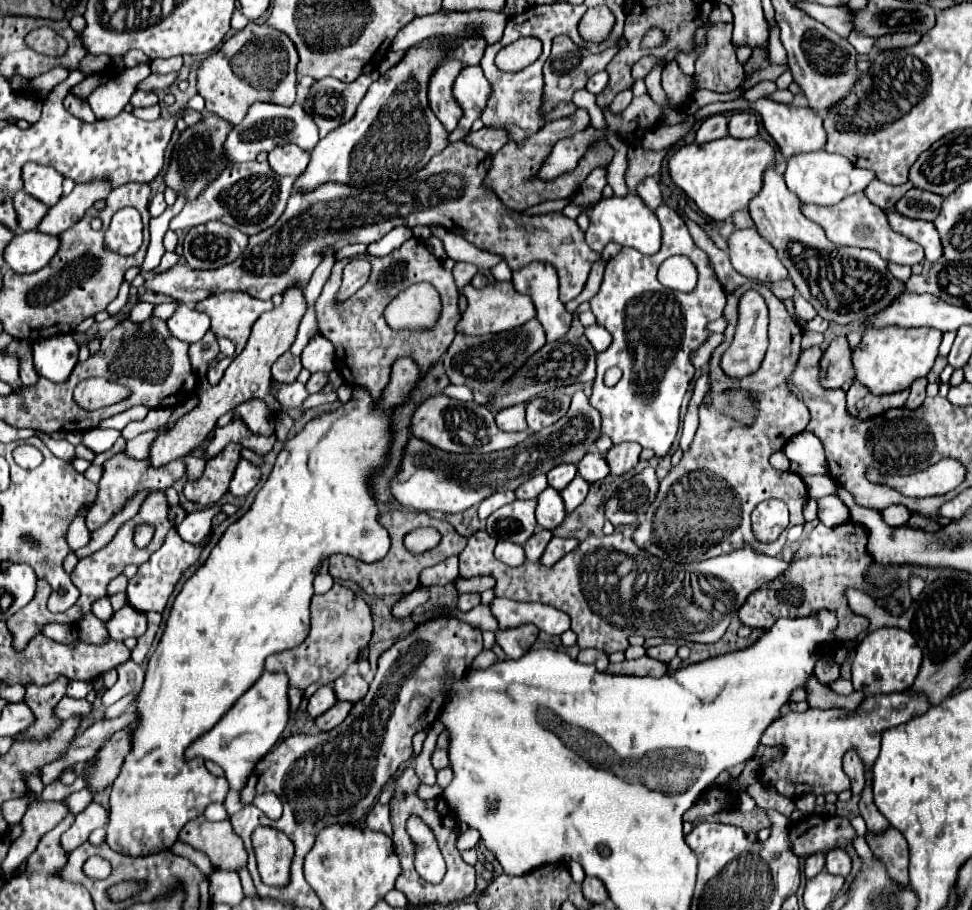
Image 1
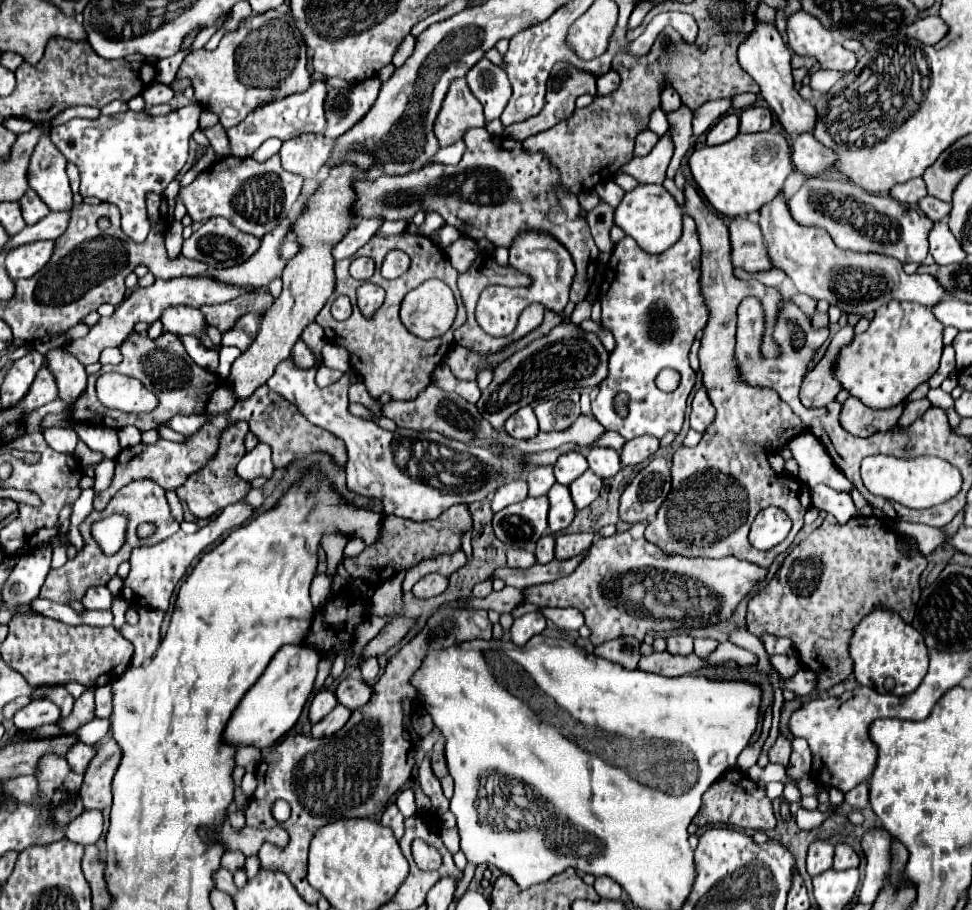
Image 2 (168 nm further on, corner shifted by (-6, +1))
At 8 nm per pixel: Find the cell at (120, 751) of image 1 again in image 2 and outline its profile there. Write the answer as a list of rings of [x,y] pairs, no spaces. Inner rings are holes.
[[[114,740],[102,744],[92,758],[86,774],[84,784],[80,790],[80,800],[84,810],[104,810],[112,804],[112,778],[120,762],[120,748]]]

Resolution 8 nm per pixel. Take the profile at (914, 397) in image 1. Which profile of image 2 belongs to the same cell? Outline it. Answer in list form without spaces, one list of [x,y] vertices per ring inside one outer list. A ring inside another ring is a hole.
[[[928,398],[906,402],[904,412],[902,412],[900,420],[898,420],[898,426],[910,426],[910,424],[912,424],[916,418],[920,418],[920,416],[930,408],[930,406],[932,406],[932,404],[928,402]]]

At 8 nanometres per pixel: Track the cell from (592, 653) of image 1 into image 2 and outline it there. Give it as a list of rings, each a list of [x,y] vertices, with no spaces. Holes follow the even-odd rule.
[[[622,636],[622,638],[610,640],[606,644],[600,644],[594,650],[594,654],[600,658],[606,658],[610,662],[616,662],[628,670],[636,670],[638,660],[640,660],[640,640],[630,638],[630,636]]]

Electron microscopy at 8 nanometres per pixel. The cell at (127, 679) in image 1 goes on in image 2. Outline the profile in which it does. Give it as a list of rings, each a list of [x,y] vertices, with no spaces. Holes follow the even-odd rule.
[[[110,686],[96,688],[96,718],[110,718],[112,714],[112,692]]]

